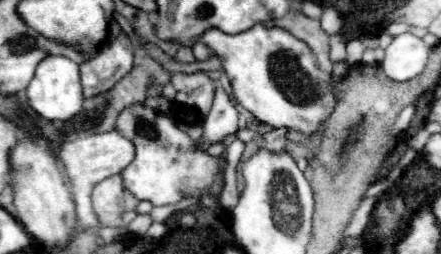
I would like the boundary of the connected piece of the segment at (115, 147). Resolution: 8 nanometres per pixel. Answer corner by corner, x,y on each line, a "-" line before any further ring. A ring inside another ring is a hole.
107,131
107,133
87,135
87,137
65,139
65,143
61,145
61,151
59,151
59,161
65,167
65,173
69,177
79,215
83,215
81,219
85,219
85,215
89,217
89,211
91,211
89,209
89,193
91,193
93,185
111,175
119,175
133,161
133,157
135,157
135,145
127,137
123,137
119,131

